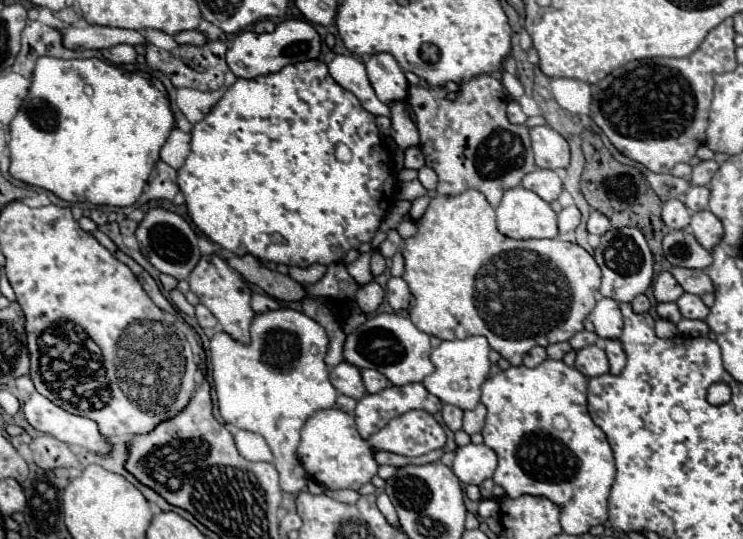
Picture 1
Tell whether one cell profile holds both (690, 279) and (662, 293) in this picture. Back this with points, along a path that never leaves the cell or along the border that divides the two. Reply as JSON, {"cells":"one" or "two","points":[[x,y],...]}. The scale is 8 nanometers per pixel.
{"cells":"two","points":[[669,271],[672,273],[672,276],[674,276],[674,278],[676,279],[676,282],[678,282],[678,284],[682,286],[685,293]]}

